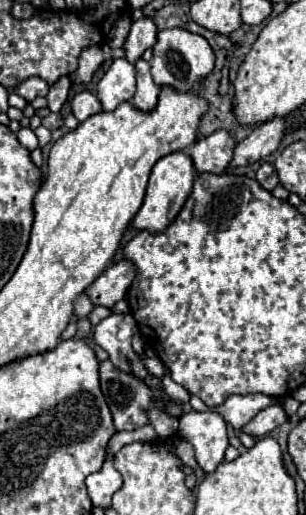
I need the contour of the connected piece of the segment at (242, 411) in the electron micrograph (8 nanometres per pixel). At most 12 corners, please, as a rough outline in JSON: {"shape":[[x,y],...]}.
{"shape":[[264,394],[228,396],[220,406],[206,406],[191,395],[196,411],[216,412],[230,426],[242,426],[274,404]]}

